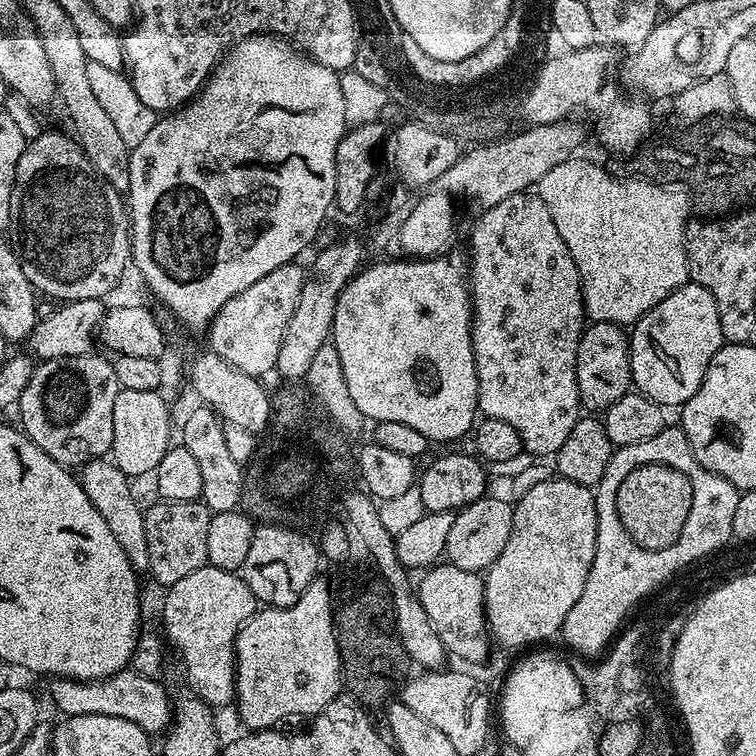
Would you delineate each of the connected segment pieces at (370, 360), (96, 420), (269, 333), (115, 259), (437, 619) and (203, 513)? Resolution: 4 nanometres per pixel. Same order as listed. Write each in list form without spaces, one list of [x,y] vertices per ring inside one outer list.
[[[380,258],[377,264],[361,267],[353,276],[336,303],[334,322],[330,343],[338,350],[342,362],[342,371],[346,378],[347,389],[354,398],[354,403],[364,418],[372,422],[385,420],[386,422],[402,422],[413,430],[418,430],[430,442],[436,440],[460,440],[464,435],[473,431],[478,420],[478,374],[474,366],[474,350],[472,349],[472,293],[470,280],[466,275],[466,264],[460,260],[450,258],[431,259],[401,259]]]
[[[89,354],[86,356],[63,356],[35,365],[33,377],[22,390],[18,403],[19,427],[54,462],[65,466],[83,466],[97,458],[104,458],[112,451],[114,442],[114,398],[118,398],[121,386],[114,374],[112,360]]]
[[[293,262],[278,266],[278,270],[270,270],[266,278],[258,278],[254,286],[246,286],[242,294],[230,298],[230,302],[226,302],[226,306],[222,306],[213,318],[211,351],[230,362],[230,366],[242,370],[242,374],[264,378],[267,372],[275,369],[286,326],[294,314],[296,299],[306,279],[305,269],[298,265]]]
[[[41,131],[40,136],[27,141],[18,160],[16,180],[10,194],[9,224],[6,235],[37,293],[53,296],[56,302],[94,298],[100,300],[130,268],[132,238],[130,212],[125,197],[106,178],[94,170],[79,144],[67,131]]]
[[[447,562],[437,563],[427,569],[424,576],[418,580],[418,593],[421,604],[430,622],[437,631],[439,638],[445,646],[448,654],[465,660],[468,664],[480,664],[488,656],[488,640],[490,644],[490,633],[488,631],[488,614],[484,611],[484,576],[479,572],[467,572],[458,566]]]
[[[160,500],[147,505],[144,514],[146,526],[146,550],[150,554],[147,575],[153,576],[161,589],[167,590],[174,582],[194,574],[194,570],[208,563],[206,538],[210,531],[210,518],[213,513],[200,500],[190,502],[170,502]]]

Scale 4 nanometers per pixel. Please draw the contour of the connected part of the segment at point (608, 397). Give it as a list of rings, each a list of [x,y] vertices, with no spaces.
[[[589,323],[578,342],[576,373],[580,402],[589,413],[602,414],[614,406],[633,387],[629,333],[619,324]]]

